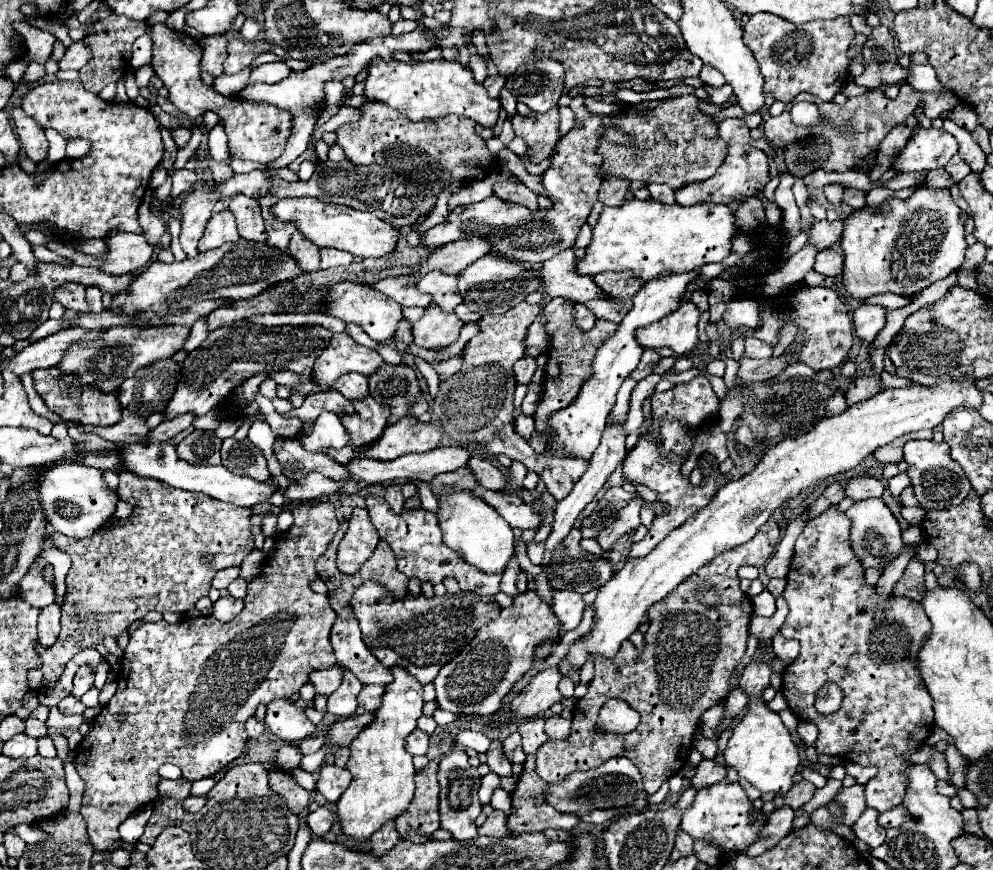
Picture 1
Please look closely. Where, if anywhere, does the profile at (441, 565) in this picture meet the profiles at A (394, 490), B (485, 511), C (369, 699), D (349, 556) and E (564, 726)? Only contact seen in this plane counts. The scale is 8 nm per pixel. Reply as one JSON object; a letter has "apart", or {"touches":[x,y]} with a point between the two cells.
{"A":{"touches":[391,509]},"B":{"touches":[458,554]},"C":"apart","D":{"touches":[372,523]},"E":"apart"}

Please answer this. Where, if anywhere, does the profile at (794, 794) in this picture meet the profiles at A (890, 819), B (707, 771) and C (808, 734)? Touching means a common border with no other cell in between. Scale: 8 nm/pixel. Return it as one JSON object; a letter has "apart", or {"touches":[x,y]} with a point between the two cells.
{"A":"apart","B":"apart","C":"apart"}

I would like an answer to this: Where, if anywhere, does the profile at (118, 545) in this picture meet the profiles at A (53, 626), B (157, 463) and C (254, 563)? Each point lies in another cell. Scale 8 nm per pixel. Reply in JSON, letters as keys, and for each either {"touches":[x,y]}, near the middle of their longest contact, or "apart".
{"A":{"touches":[59,631]},"B":{"touches":[186,489]},"C":{"touches":[246,556]}}

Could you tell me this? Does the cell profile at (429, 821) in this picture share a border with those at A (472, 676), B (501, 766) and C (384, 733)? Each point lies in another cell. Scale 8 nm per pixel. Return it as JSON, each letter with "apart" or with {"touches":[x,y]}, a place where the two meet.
{"A":"apart","B":"apart","C":{"touches":[412,796]}}

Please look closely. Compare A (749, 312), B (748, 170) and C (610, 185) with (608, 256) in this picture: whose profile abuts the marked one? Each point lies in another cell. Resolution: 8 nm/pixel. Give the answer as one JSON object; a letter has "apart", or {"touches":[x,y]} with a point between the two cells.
{"A":"apart","B":{"touches":[707,202]},"C":{"touches":[612,206]}}

